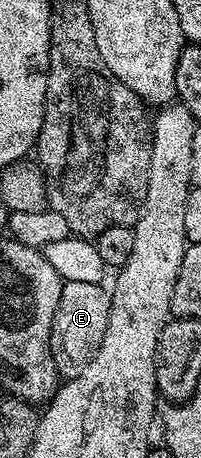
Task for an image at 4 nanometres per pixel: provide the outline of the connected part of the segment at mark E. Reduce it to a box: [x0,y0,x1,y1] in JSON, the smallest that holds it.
[51,283,111,379]

